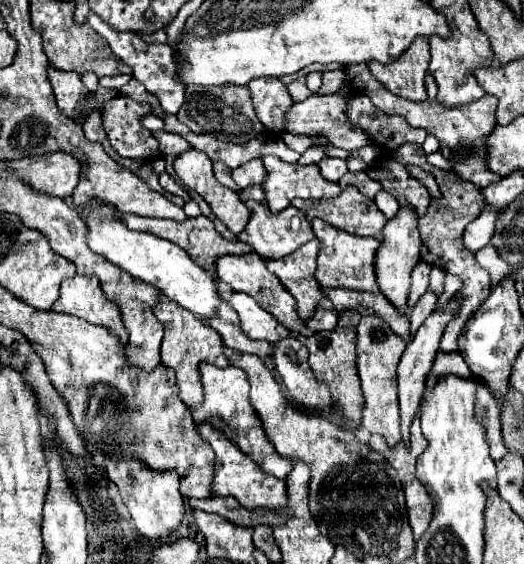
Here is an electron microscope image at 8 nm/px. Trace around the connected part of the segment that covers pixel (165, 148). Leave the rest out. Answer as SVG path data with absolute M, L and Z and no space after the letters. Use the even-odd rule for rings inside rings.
M157 131L153 133L159 141L159 149L161 153L165 153L165 161L167 161L167 167L173 165L173 159L177 159L177 155L181 151L187 151L191 149L191 145L181 137L181 135L175 135L175 133L167 133L167 131ZM171 155L171 157L169 157Z

